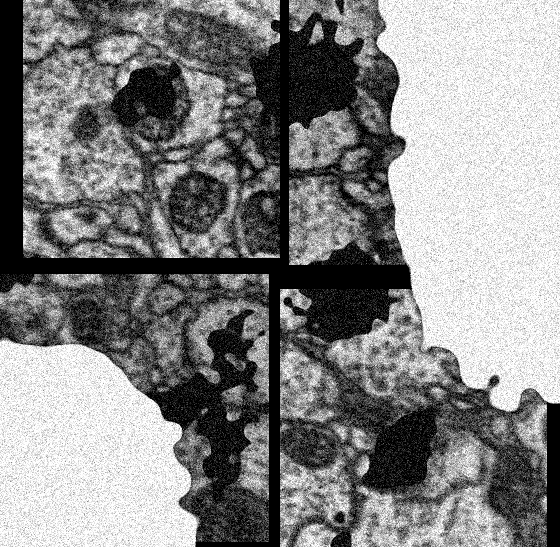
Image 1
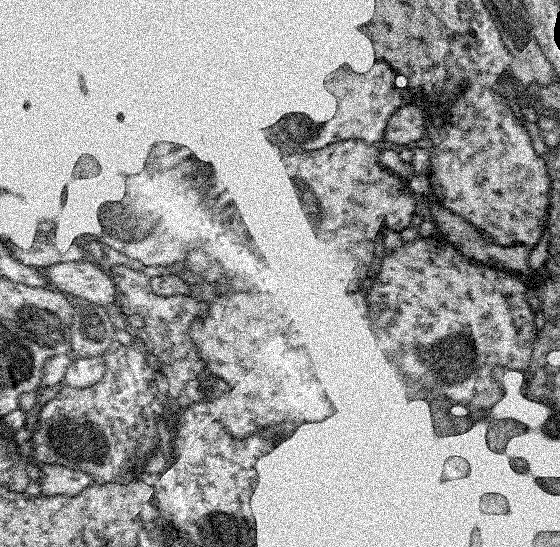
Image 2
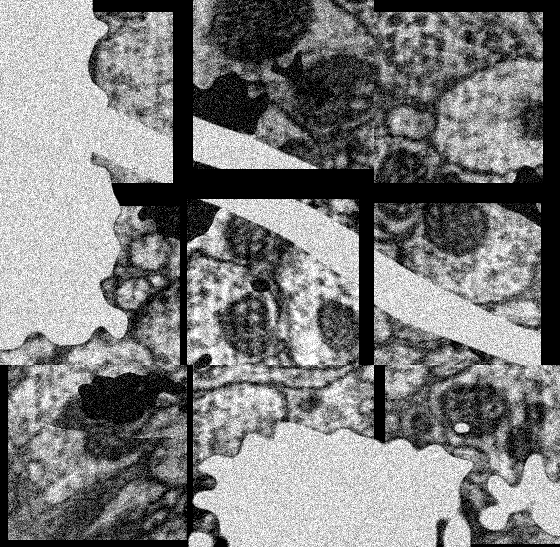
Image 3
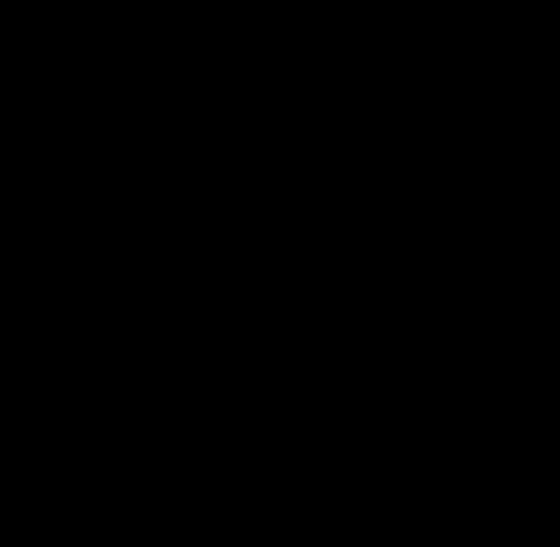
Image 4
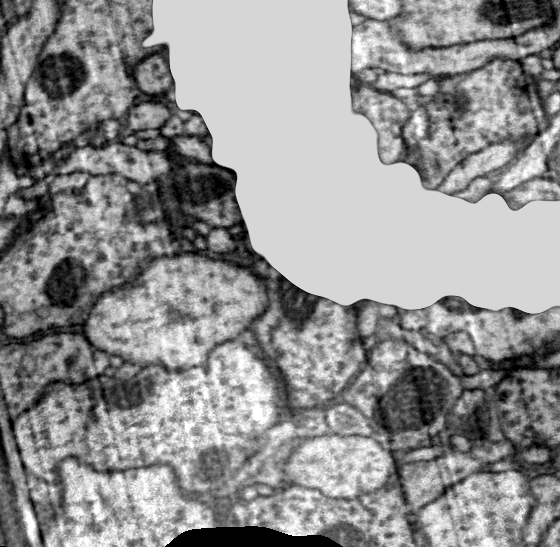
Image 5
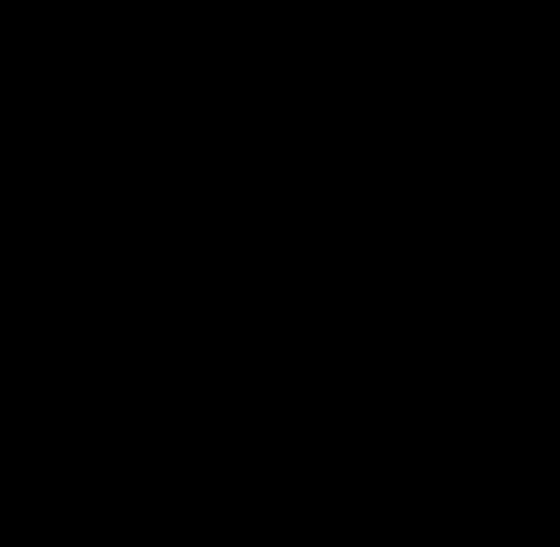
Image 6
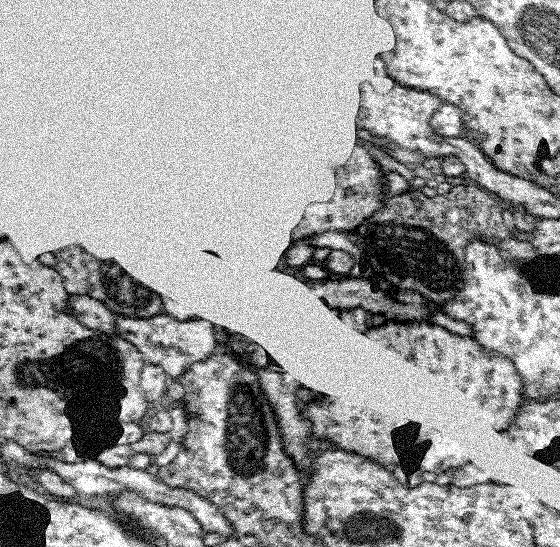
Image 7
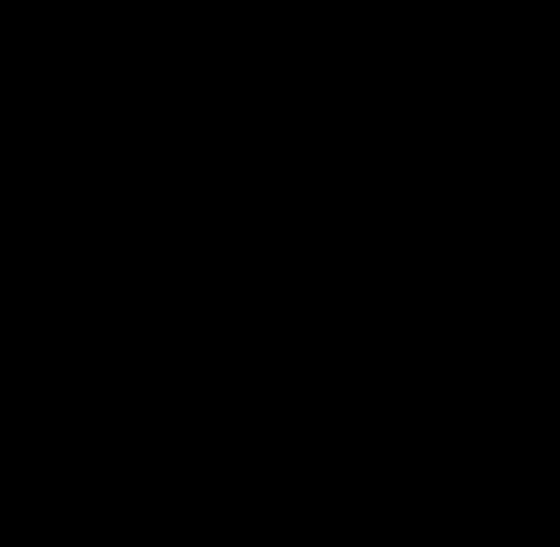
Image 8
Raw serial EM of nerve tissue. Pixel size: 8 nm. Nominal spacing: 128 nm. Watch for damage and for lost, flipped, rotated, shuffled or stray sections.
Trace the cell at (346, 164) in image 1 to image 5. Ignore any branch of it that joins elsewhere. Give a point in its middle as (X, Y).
(155, 77)

